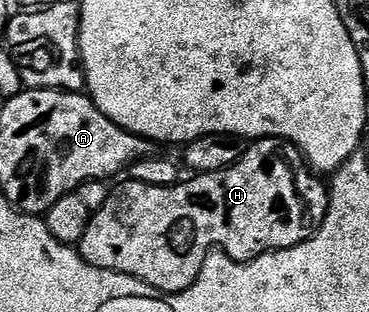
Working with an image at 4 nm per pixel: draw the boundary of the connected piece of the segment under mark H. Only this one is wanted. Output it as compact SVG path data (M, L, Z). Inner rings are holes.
M265 138L249 143L245 147L244 152L240 156L240 161L231 164L226 170L218 170L211 172L205 176L196 174L191 178L185 179L183 182L177 182L170 188L162 186L146 186L142 182L128 178L125 184L120 184L117 188L113 187L108 194L106 206L102 206L102 210L92 213L92 221L86 230L86 234L80 239L78 251L80 256L86 262L90 262L90 266L98 266L102 270L110 270L111 272L121 272L127 276L133 276L135 280L146 282L152 288L156 288L161 294L175 294L184 292L198 278L198 274L202 270L204 260L209 252L219 249L225 252L232 260L241 262L246 260L256 260L260 256L265 256L267 252L277 252L283 248L293 248L302 242L306 242L320 228L320 223L326 218L328 213L328 197L329 189L326 187L319 175L308 167L304 155L295 146L287 140L277 140L275 138Z

